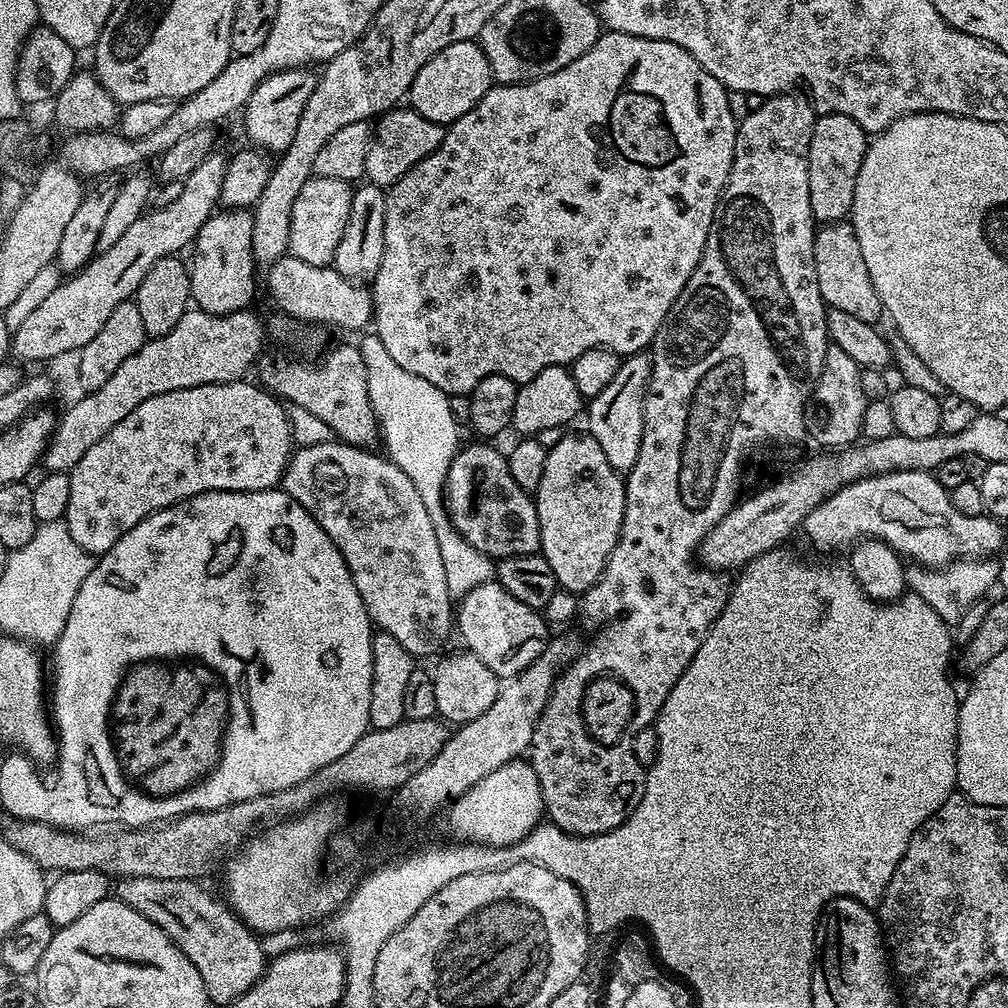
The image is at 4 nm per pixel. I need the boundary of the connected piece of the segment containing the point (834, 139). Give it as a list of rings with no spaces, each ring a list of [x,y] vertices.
[[[829,112],[817,115],[810,138],[808,177],[810,178],[810,210],[817,225],[838,224],[849,219],[854,202],[854,186],[858,182],[858,170],[866,154],[870,140],[846,114]]]

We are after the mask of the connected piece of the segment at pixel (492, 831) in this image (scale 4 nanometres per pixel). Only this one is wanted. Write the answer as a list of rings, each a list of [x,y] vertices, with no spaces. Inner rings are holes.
[[[521,758],[498,766],[494,774],[486,774],[482,782],[470,786],[459,798],[447,805],[448,828],[457,841],[465,844],[483,844],[490,847],[510,847],[526,838],[545,815],[538,774],[531,763]]]

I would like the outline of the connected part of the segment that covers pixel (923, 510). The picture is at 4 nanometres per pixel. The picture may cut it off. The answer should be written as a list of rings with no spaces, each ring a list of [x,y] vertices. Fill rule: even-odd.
[[[902,470],[884,472],[881,476],[867,476],[838,489],[807,516],[802,532],[808,535],[809,542],[820,552],[836,552],[843,544],[852,546],[868,538],[864,536],[877,536],[880,544],[889,544],[909,561],[928,569],[940,569],[953,561],[995,557],[1005,547],[1004,528],[1001,521],[987,514],[974,517],[962,514],[955,508],[950,492],[939,484],[932,472]]]

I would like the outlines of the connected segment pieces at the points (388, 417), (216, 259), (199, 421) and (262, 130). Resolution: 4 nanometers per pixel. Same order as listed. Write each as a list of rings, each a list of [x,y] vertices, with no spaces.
[[[375,334],[364,335],[359,337],[361,340],[358,340],[358,347],[362,362],[366,362],[370,406],[374,410],[382,444],[384,440],[383,451],[387,459],[414,482],[418,495],[422,497],[426,514],[430,514],[430,522],[434,522],[434,534],[438,534],[438,550],[442,550],[446,586],[454,598],[459,598],[474,590],[474,586],[489,583],[493,579],[494,560],[484,552],[474,550],[474,546],[470,546],[470,542],[466,542],[466,538],[458,534],[452,524],[452,517],[448,515],[444,483],[448,477],[450,462],[462,447],[460,424],[452,413],[453,401],[448,393],[426,382],[426,378],[418,378],[418,374],[402,370],[402,366],[398,366],[398,362],[390,358],[386,346],[382,346]]]
[[[220,210],[213,214],[196,235],[194,249],[196,253],[190,259],[191,299],[195,307],[202,312],[225,316],[231,312],[243,312],[256,296],[256,276],[252,273],[252,214],[248,210]]]
[[[243,379],[229,384],[203,384],[190,386],[186,390],[170,390],[170,394],[158,394],[154,398],[146,398],[146,402],[130,410],[130,414],[126,414],[126,418],[122,418],[122,422],[118,422],[118,426],[114,426],[110,434],[98,438],[98,442],[94,442],[94,446],[90,446],[90,450],[82,454],[82,458],[72,467],[70,473],[70,506],[66,506],[63,521],[68,525],[74,542],[78,542],[82,550],[91,552],[93,557],[99,558],[110,550],[110,546],[114,546],[114,542],[118,542],[118,538],[122,538],[122,534],[126,534],[126,530],[138,526],[138,522],[142,522],[142,518],[146,518],[151,512],[181,504],[183,500],[189,500],[203,492],[264,492],[268,488],[276,488],[284,479],[288,459],[294,451],[292,424],[284,413],[285,405],[277,397],[261,387],[259,383],[248,383],[247,379]]]
[[[291,68],[267,76],[255,88],[248,105],[242,110],[244,132],[252,139],[249,141],[269,154],[283,154],[290,142],[294,142],[302,110],[306,110],[306,101],[313,94],[317,79],[317,73],[308,68]]]

